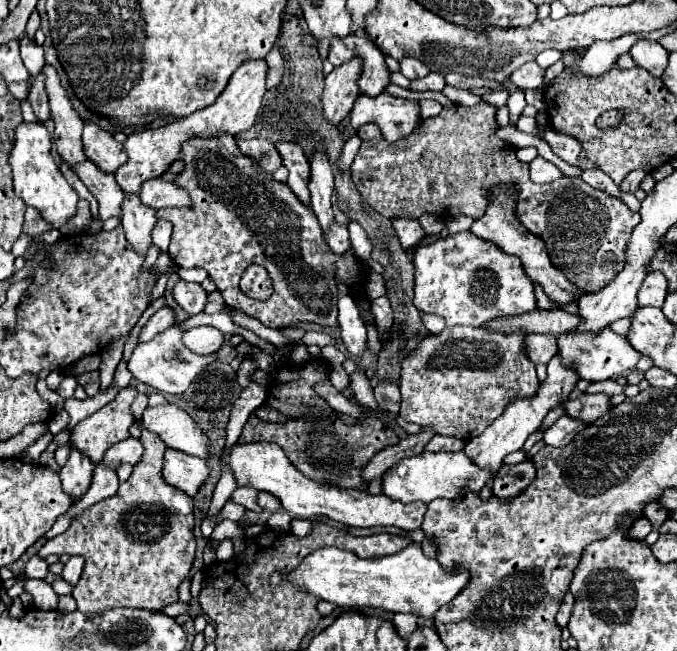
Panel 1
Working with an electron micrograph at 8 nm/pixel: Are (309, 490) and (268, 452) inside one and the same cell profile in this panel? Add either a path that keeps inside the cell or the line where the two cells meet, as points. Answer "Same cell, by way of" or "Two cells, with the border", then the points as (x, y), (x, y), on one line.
Same cell, by way of (285, 482), (280, 462)

